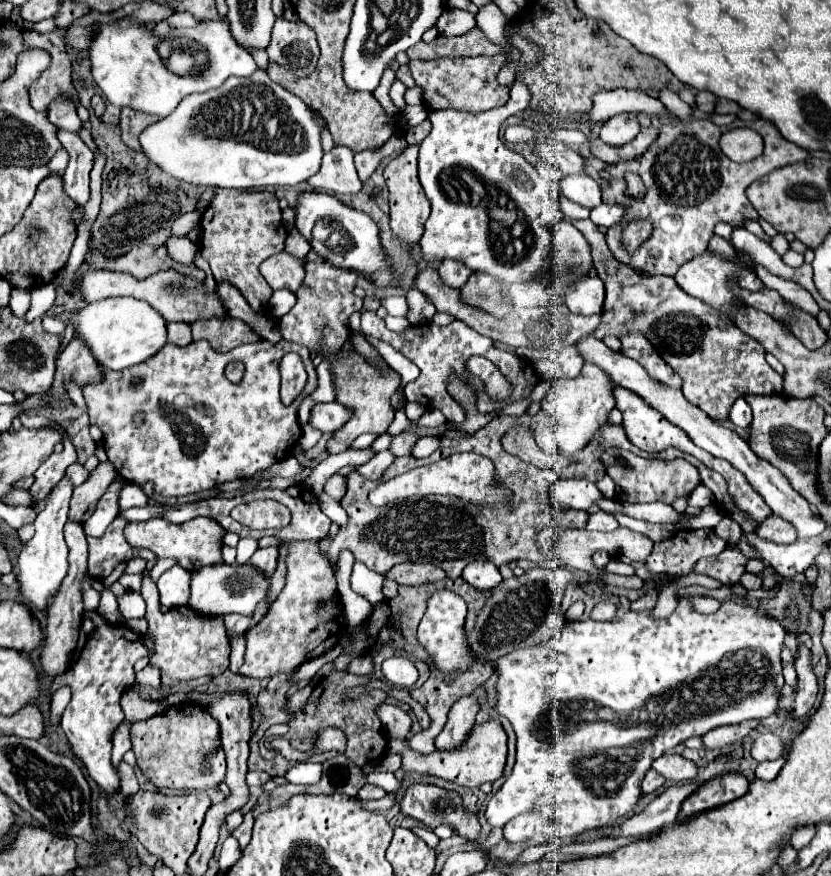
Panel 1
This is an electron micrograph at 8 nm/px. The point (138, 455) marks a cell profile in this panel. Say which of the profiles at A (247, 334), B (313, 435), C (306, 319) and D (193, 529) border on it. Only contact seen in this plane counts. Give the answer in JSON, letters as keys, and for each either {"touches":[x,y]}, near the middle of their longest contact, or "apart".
{"A":{"touches":[229,350]},"B":{"touches":[300,435]},"C":{"touches":[298,344]},"D":"apart"}

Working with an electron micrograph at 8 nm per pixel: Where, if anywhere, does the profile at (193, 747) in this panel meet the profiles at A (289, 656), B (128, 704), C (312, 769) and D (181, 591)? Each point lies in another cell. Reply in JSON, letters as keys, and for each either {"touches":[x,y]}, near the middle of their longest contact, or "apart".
{"A":"apart","B":{"touches":[148,717]},"C":"apart","D":"apart"}

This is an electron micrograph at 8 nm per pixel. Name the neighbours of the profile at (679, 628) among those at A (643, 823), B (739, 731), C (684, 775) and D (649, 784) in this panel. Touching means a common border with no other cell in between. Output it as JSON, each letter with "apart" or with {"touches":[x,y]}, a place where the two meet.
{"A":{"touches":[582,833]},"B":{"touches":[730,724]},"C":{"touches":[658,757]},"D":{"touches":[642,781]}}

